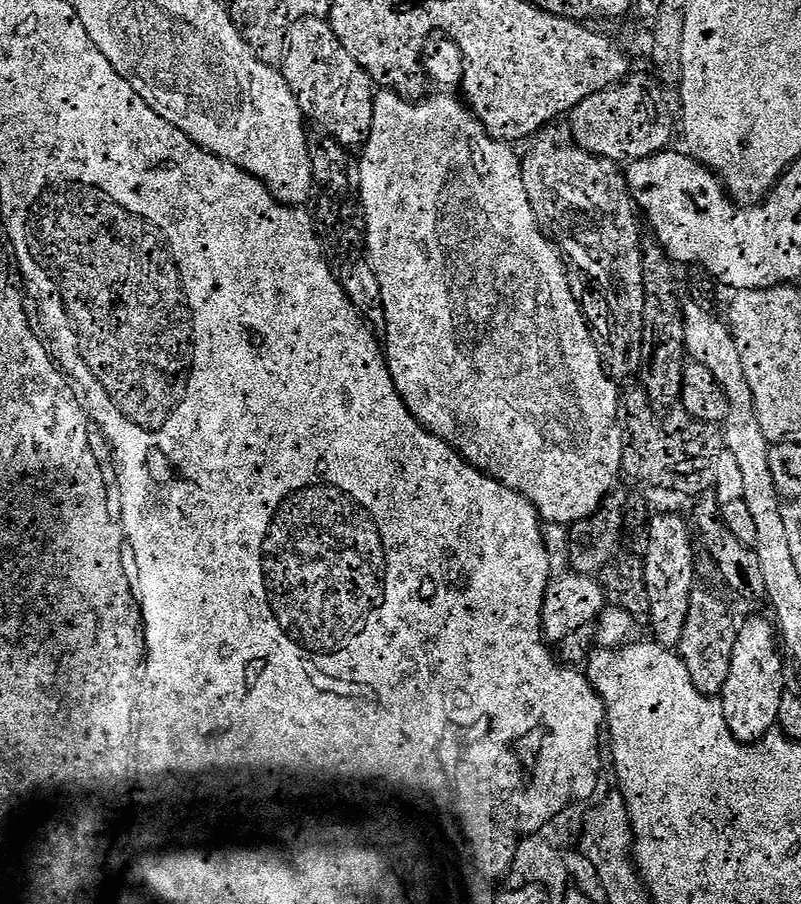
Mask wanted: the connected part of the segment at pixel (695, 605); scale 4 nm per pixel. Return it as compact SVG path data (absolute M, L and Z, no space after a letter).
M696 586L690 594L689 613L678 645L678 655L684 659L686 670L690 670L694 686L713 698L719 697L726 686L738 631L738 620L732 617L730 609L723 608L723 604L723 598L715 596L710 589Z

